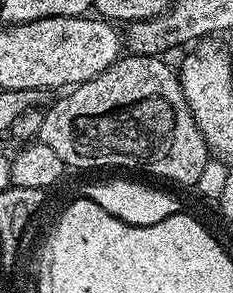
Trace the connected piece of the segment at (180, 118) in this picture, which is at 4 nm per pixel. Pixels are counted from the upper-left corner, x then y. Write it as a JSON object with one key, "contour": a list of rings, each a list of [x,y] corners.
{"contour":[[[123,54],[104,73],[92,77],[88,81],[77,84],[73,89],[67,90],[63,99],[58,99],[50,108],[45,108],[44,125],[40,125],[40,133],[37,142],[46,143],[48,149],[58,154],[66,162],[67,168],[74,167],[135,167],[138,171],[147,171],[150,175],[159,175],[162,179],[171,179],[174,183],[190,183],[196,185],[200,181],[200,175],[204,171],[206,163],[211,162],[212,154],[209,145],[205,143],[204,134],[201,133],[196,118],[192,115],[188,101],[181,87],[179,72],[164,63],[162,58],[156,55],[131,55]]]}

